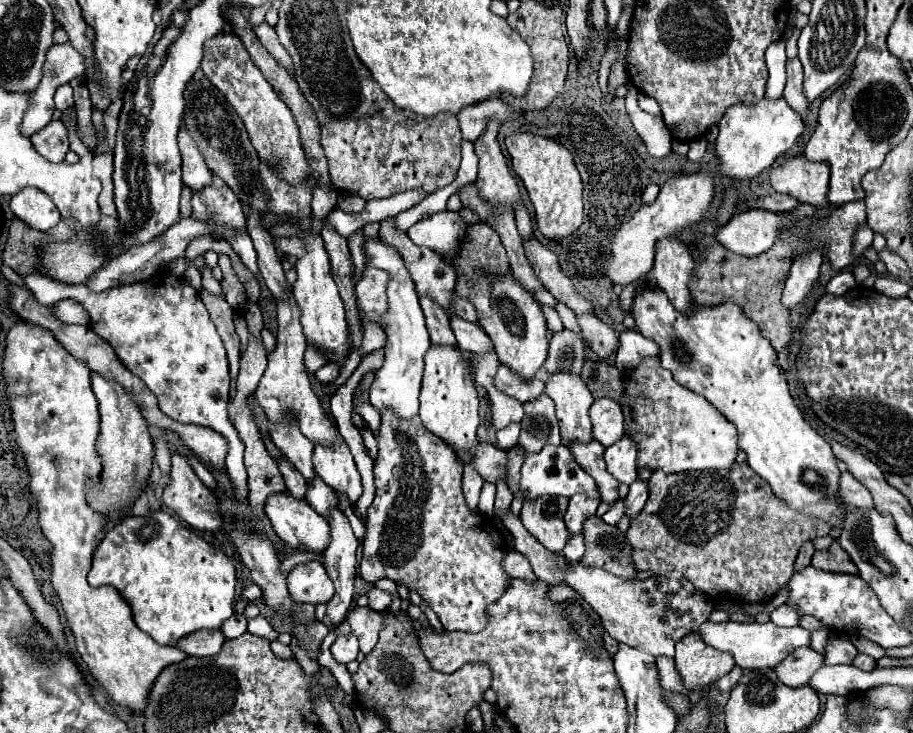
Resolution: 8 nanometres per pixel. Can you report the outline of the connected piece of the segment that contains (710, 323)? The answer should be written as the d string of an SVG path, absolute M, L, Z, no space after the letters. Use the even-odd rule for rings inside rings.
M647 282L635 294L631 314L635 328L659 346L663 368L671 370L675 382L705 396L739 432L739 448L747 454L749 466L769 482L773 492L791 508L823 518L839 526L845 512L839 512L839 468L831 446L805 422L797 408L785 374L777 366L771 342L761 336L759 326L743 316L737 304L699 308L693 302L689 312L679 312L655 284Z

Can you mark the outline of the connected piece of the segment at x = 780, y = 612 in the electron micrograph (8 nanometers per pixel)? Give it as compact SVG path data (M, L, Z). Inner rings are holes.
M783 604L771 612L771 622L777 626L795 626L799 622L799 614L793 608L787 608L787 604Z

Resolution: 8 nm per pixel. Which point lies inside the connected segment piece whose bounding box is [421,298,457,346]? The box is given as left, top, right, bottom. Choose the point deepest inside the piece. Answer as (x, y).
(437, 321)

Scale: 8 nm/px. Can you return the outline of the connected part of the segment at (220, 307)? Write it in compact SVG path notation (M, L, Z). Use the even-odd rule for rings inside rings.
M205 288L199 290L199 298L203 300L203 304L205 304L213 324L217 326L217 332L219 332L223 344L225 344L231 378L237 378L237 372L239 372L239 336L235 334L235 326L233 326L233 308L227 304L225 294L211 294Z

